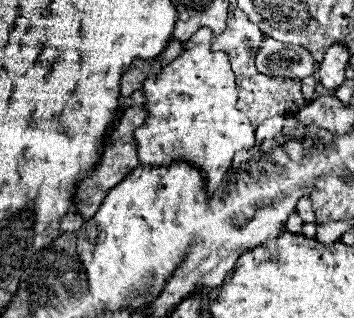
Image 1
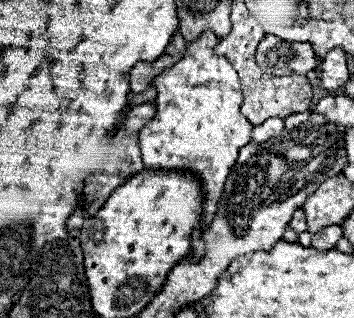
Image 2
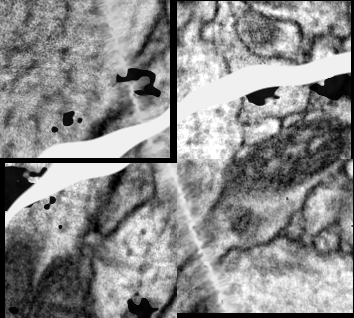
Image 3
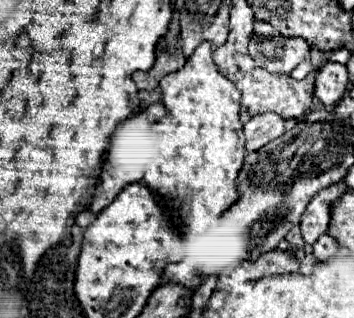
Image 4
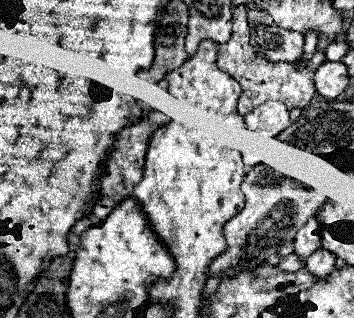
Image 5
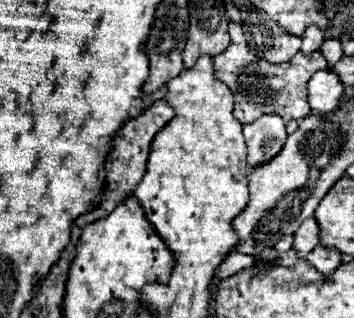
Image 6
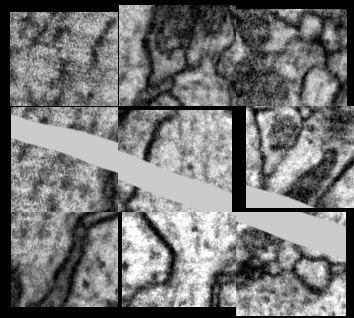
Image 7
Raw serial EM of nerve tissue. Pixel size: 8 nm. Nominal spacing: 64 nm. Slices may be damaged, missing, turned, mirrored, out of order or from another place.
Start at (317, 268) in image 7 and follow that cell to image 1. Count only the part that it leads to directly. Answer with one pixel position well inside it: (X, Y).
(329, 232)

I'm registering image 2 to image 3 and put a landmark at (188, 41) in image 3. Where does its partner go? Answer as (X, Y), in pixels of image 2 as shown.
(199, 58)

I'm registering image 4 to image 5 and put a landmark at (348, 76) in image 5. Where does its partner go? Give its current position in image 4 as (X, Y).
(345, 84)

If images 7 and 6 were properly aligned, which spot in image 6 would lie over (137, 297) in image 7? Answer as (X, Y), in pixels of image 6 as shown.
(137, 298)

